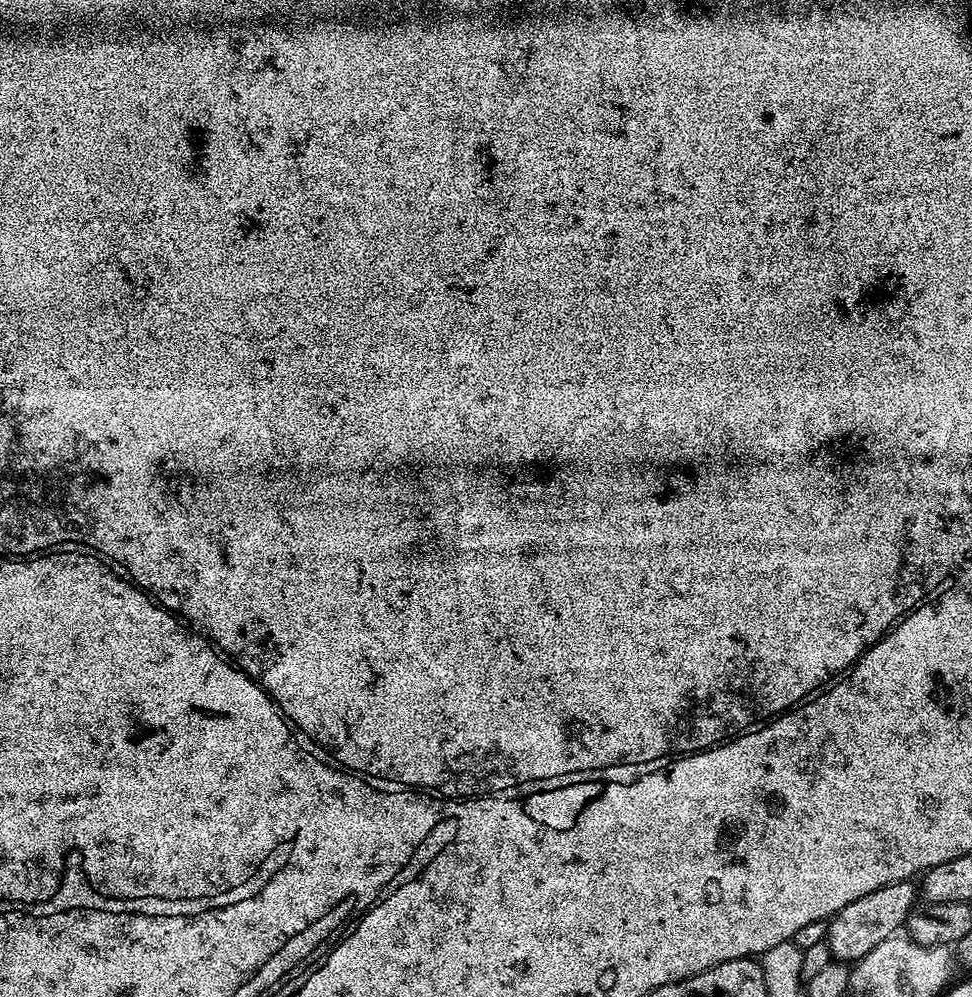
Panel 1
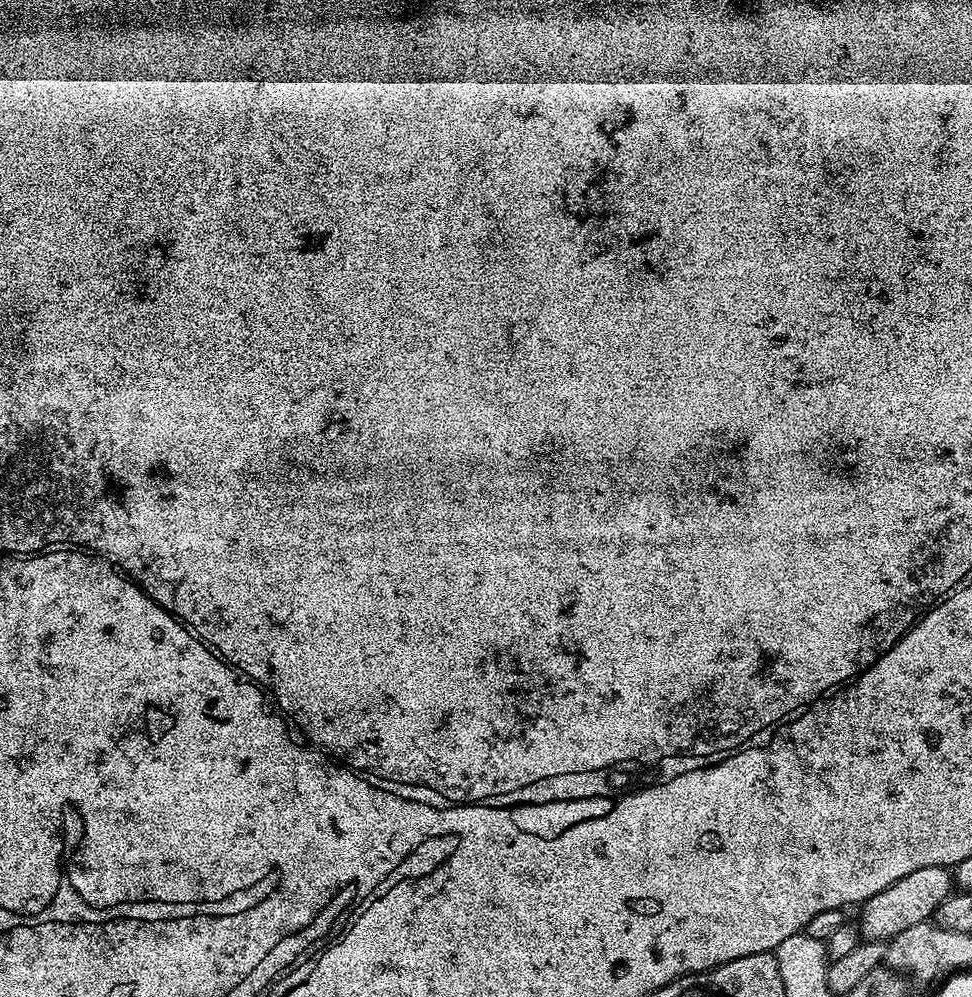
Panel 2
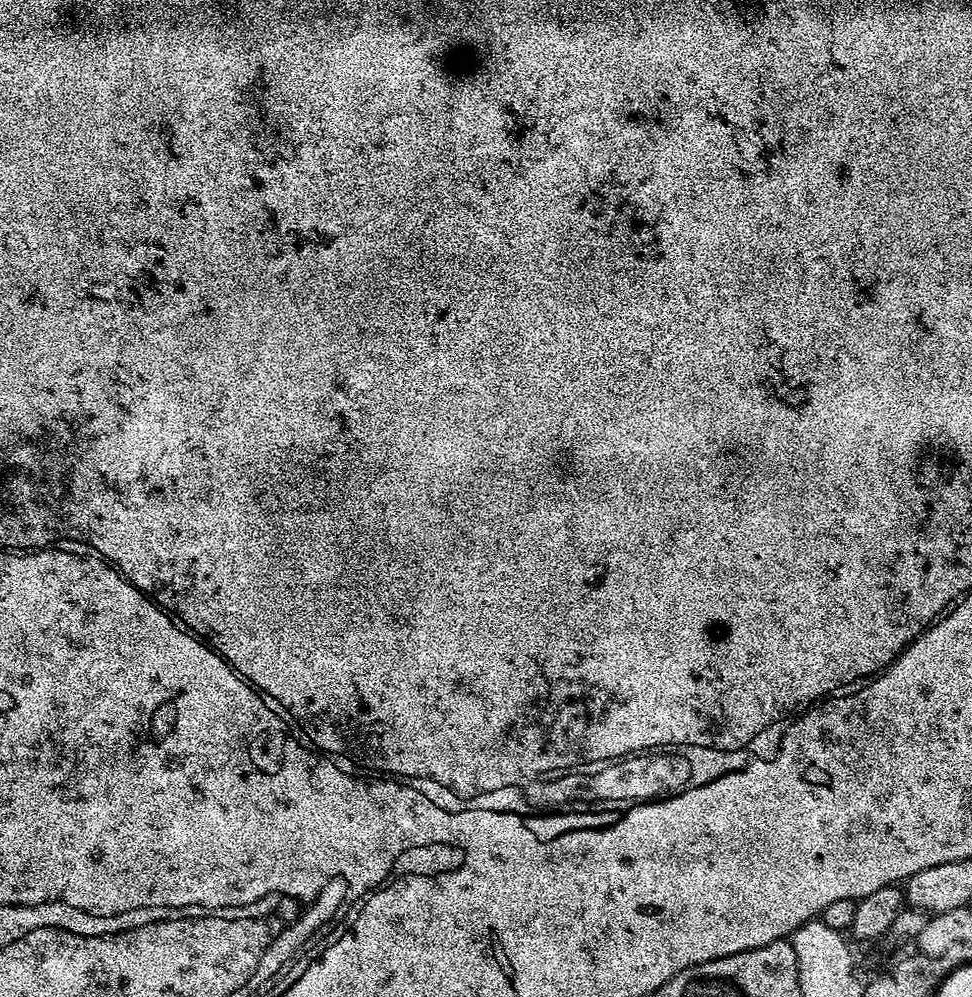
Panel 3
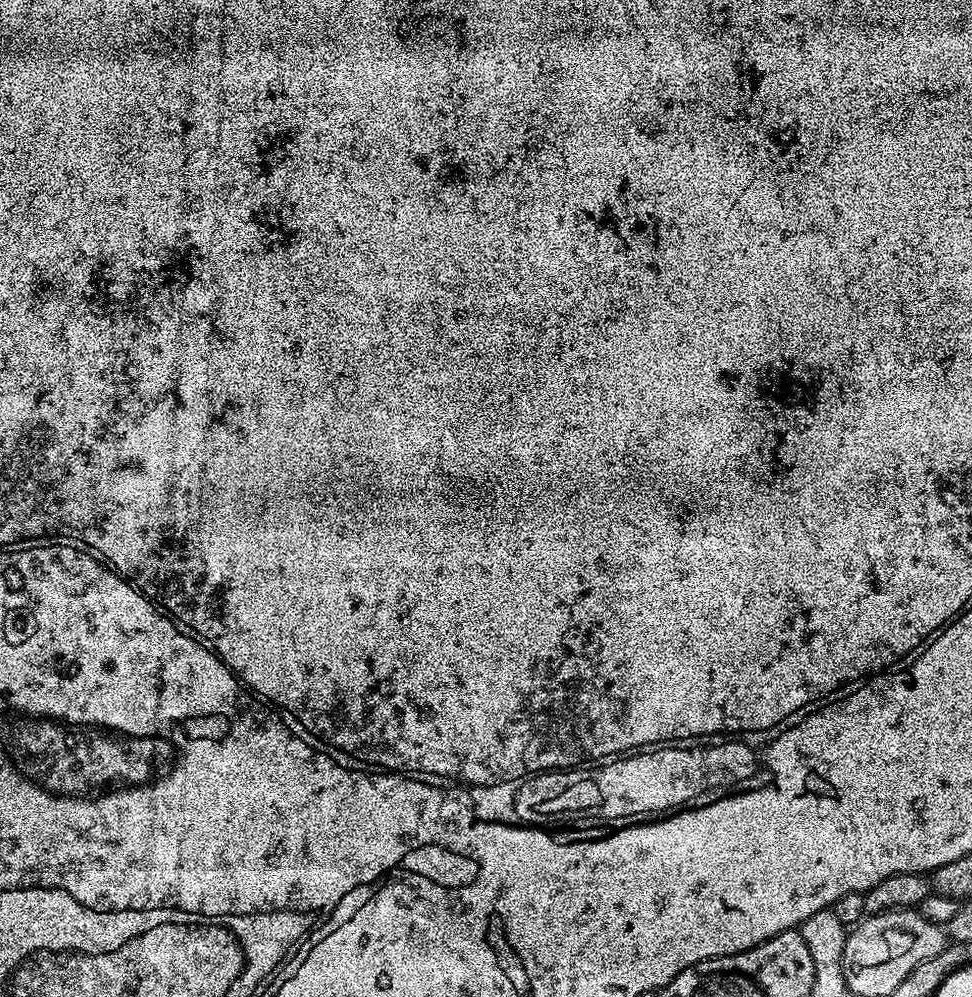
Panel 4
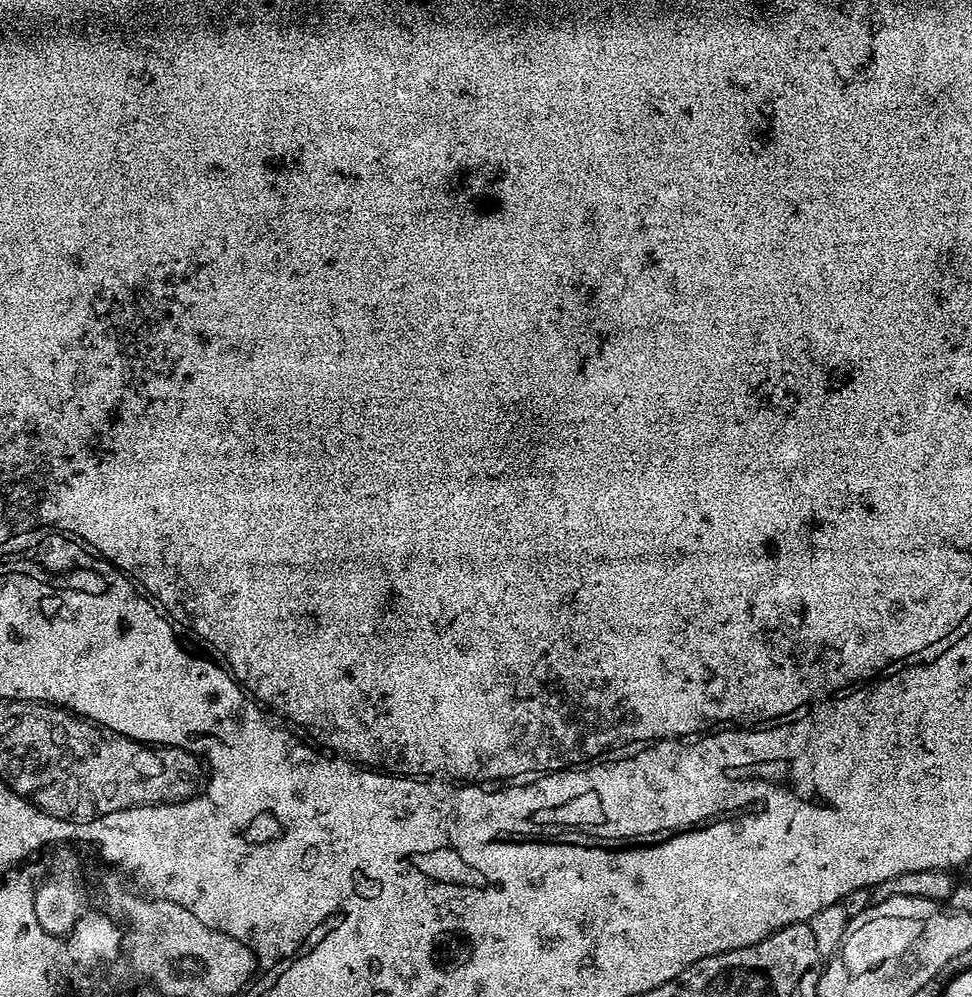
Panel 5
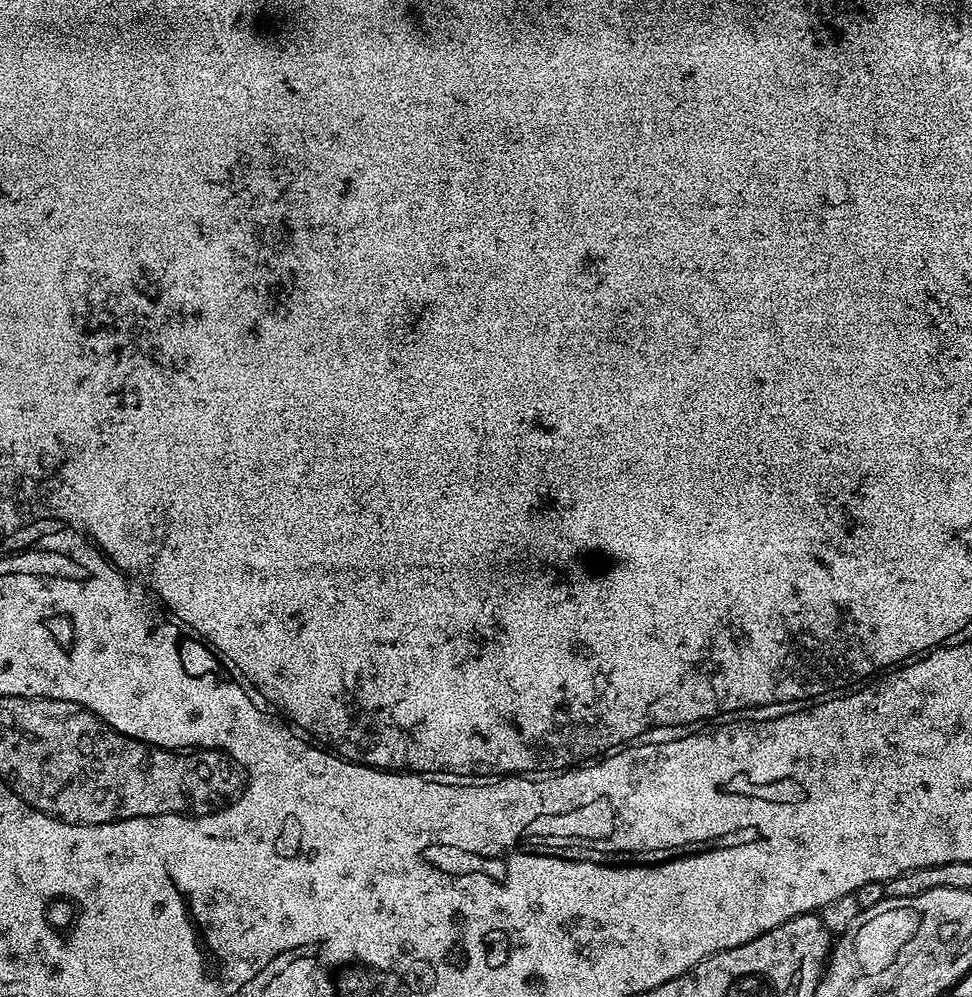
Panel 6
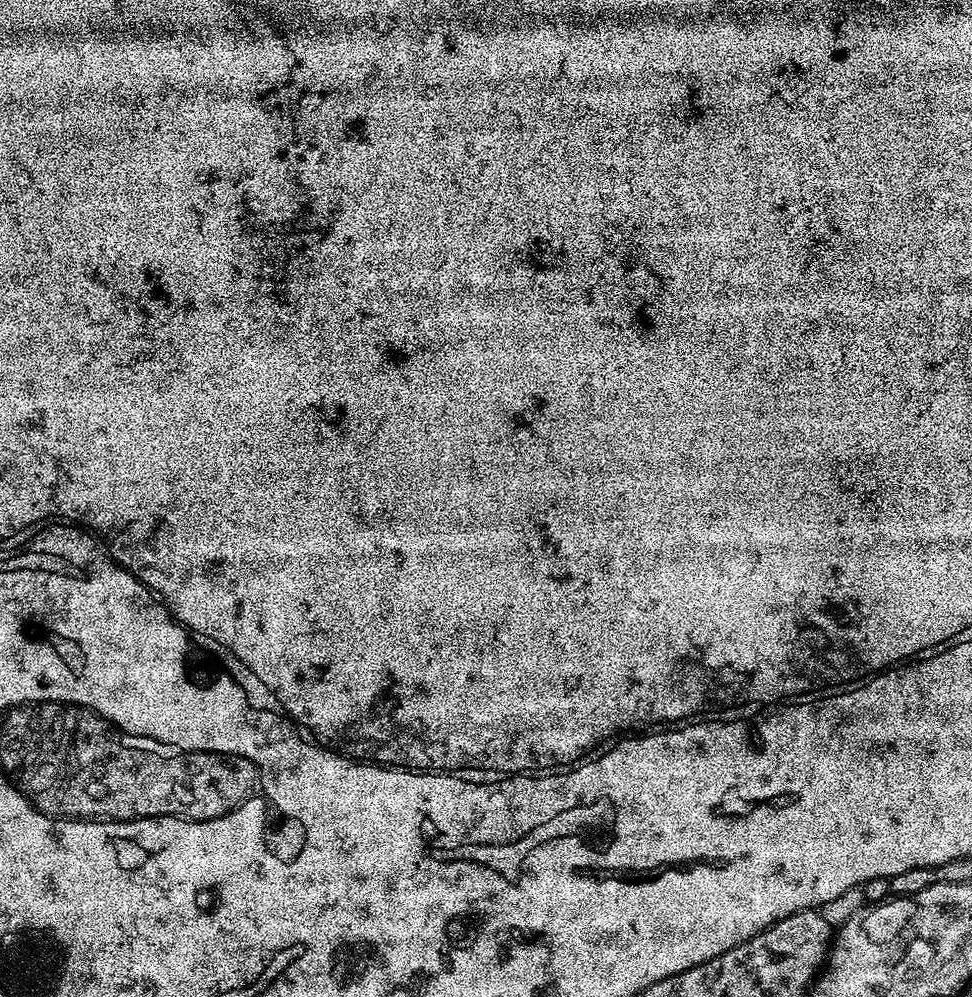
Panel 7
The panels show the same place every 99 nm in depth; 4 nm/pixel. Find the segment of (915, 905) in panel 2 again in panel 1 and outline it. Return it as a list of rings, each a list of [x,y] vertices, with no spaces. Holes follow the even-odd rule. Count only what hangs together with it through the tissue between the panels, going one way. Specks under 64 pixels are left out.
[[[903,880],[897,884],[887,884],[854,902],[842,906],[835,916],[827,921],[828,934],[826,942],[832,948],[833,961],[855,962],[862,959],[878,942],[897,935],[905,927],[908,915],[911,914],[918,900],[918,888],[912,880]]]

